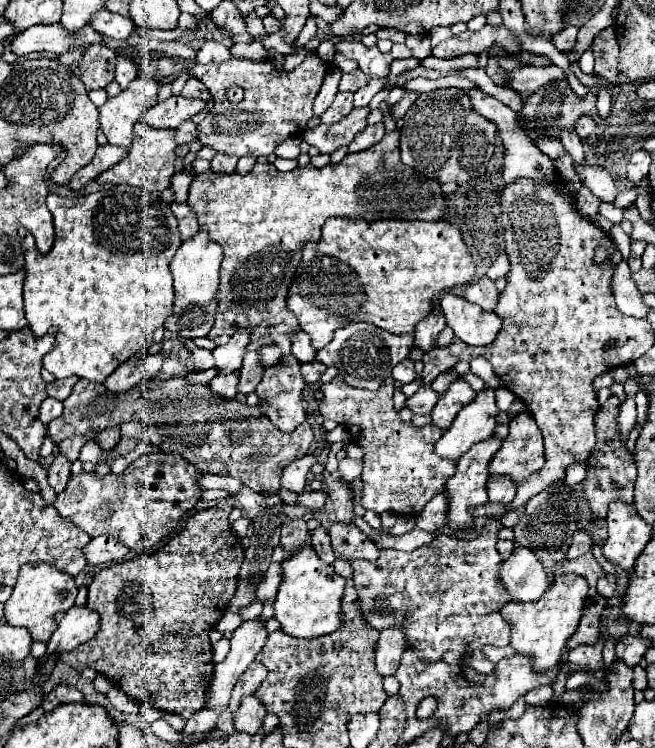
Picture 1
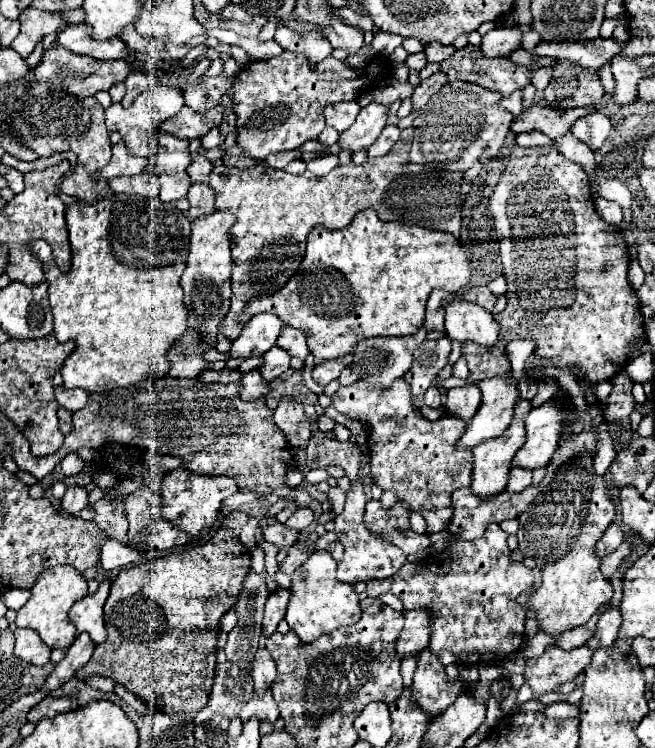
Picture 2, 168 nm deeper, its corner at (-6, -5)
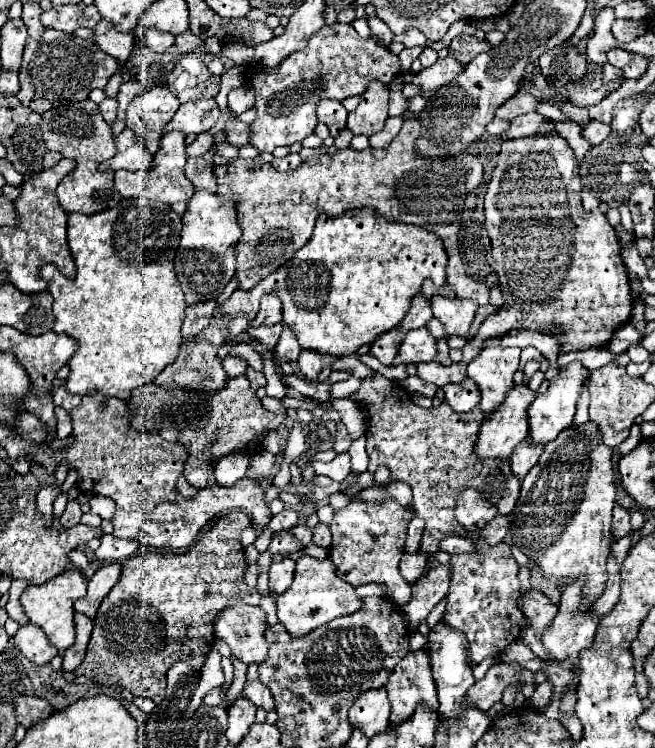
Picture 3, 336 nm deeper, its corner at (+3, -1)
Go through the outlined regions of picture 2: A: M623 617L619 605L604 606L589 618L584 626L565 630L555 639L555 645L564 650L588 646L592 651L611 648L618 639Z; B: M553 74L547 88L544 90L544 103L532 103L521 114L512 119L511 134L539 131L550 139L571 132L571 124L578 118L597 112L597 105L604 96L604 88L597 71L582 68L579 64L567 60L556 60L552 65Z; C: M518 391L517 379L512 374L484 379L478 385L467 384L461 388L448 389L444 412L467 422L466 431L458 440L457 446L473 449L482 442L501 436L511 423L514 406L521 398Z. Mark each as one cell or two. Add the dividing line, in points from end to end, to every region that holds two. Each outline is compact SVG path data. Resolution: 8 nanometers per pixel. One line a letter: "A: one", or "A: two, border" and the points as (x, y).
A: two, border (605, 606), (599, 614), (595, 629), (585, 642), (585, 645)
B: two, border (544, 102), (560, 109), (567, 109), (572, 106), (596, 107)
C: two, border (477, 385), (480, 390), (480, 403), (467, 423)

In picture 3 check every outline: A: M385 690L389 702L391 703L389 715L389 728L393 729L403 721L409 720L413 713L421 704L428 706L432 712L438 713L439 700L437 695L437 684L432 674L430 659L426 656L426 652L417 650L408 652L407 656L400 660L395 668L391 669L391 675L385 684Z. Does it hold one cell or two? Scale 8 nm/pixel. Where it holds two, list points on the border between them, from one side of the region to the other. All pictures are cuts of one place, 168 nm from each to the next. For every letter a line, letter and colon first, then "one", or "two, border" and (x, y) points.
A: one

